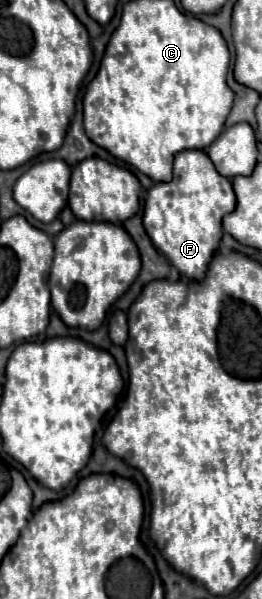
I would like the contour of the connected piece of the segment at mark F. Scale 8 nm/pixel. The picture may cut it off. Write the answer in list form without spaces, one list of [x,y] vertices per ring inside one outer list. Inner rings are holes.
[[[183,150],[175,156],[173,164],[173,180],[171,182],[157,182],[149,188],[143,204],[143,226],[149,238],[153,240],[155,248],[189,280],[201,280],[205,276],[205,268],[219,248],[223,228],[221,228],[221,218],[235,208],[235,192],[233,184],[229,178],[221,176],[209,156],[203,150]]]

